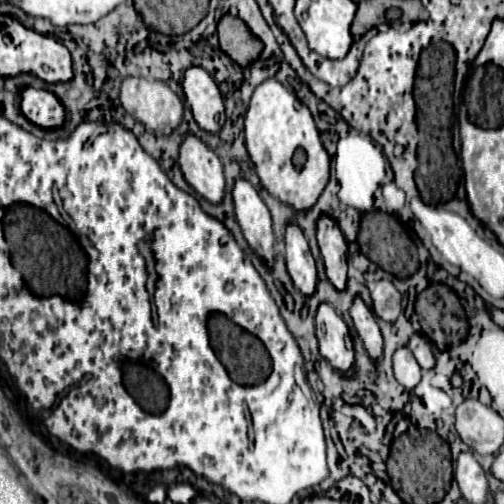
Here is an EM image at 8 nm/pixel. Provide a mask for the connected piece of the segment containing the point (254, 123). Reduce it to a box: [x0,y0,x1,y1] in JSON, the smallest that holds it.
[244,78,330,212]

